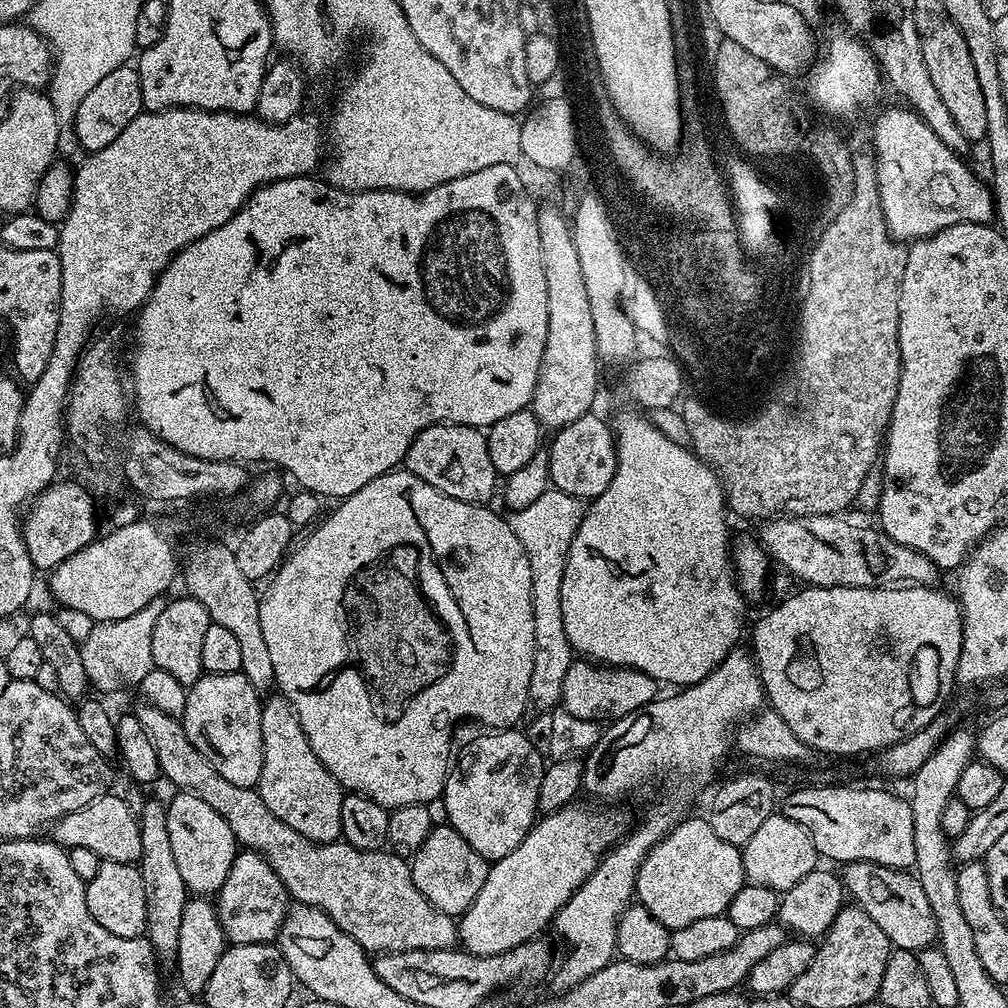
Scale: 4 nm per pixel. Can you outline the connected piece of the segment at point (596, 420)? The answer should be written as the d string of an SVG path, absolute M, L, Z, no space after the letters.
M595 411L570 422L570 426L555 429L552 445L548 448L548 476L551 487L559 492L591 502L610 486L616 473L616 438L614 428Z

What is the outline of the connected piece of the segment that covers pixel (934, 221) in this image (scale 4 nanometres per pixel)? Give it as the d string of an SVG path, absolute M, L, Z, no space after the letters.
M907 107L888 108L872 124L872 140L870 147L876 154L876 177L878 178L878 194L888 234L894 240L911 242L923 236L933 236L938 230L946 230L946 226L955 224L986 224L993 219L994 205L992 189L984 184L963 164L961 157L951 152L926 126L921 116Z

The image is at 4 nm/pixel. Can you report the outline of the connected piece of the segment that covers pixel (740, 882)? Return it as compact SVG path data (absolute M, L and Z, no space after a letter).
M692 819L681 820L668 831L666 838L652 847L636 879L635 899L670 930L690 926L690 922L698 922L698 918L725 915L734 894L746 883L741 849L722 842L707 819Z

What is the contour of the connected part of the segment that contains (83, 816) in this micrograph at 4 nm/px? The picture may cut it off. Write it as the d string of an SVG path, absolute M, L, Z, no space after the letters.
M112 795L100 796L82 810L74 810L61 820L57 820L50 828L52 843L60 845L65 850L74 846L94 850L94 854L98 854L101 861L136 864L142 854L139 819L132 813L132 804L123 795L120 795L121 797Z

